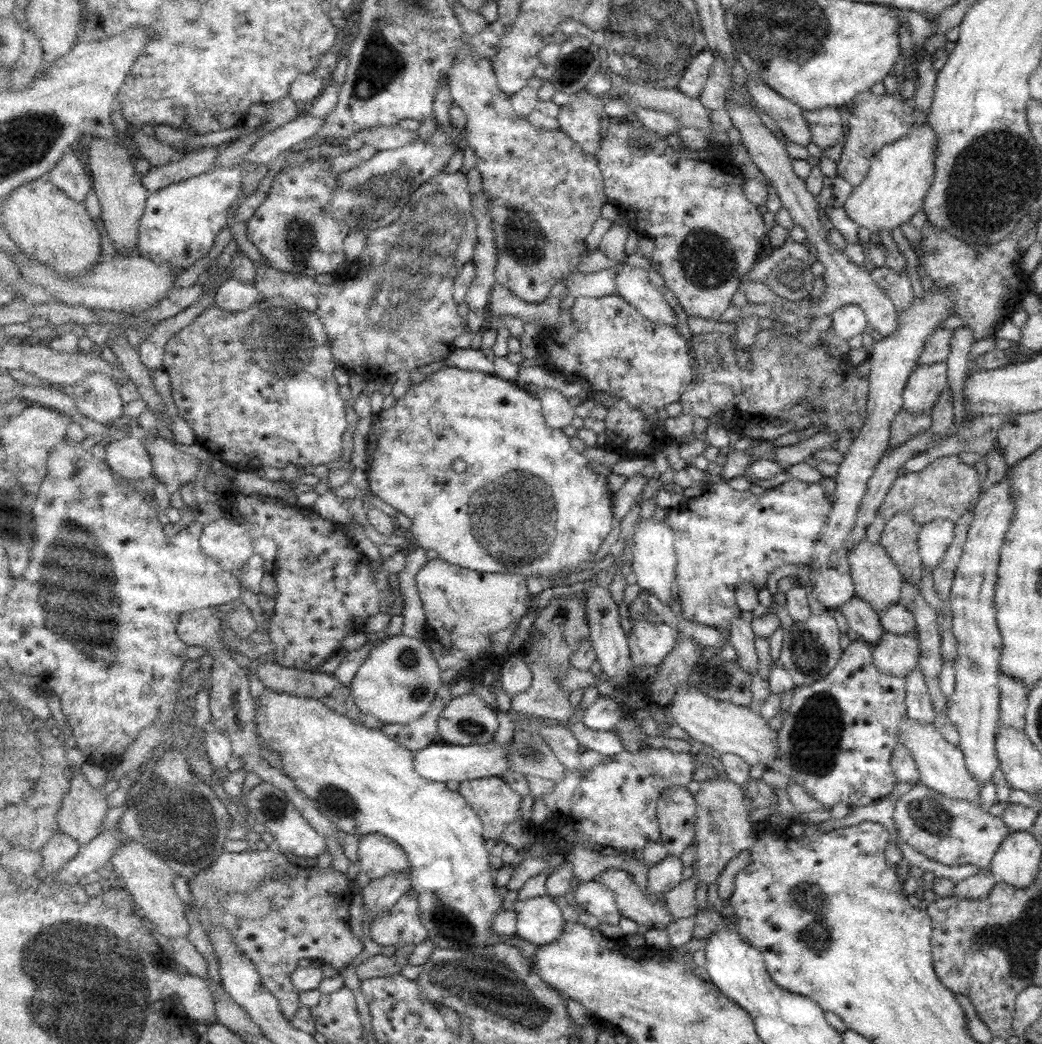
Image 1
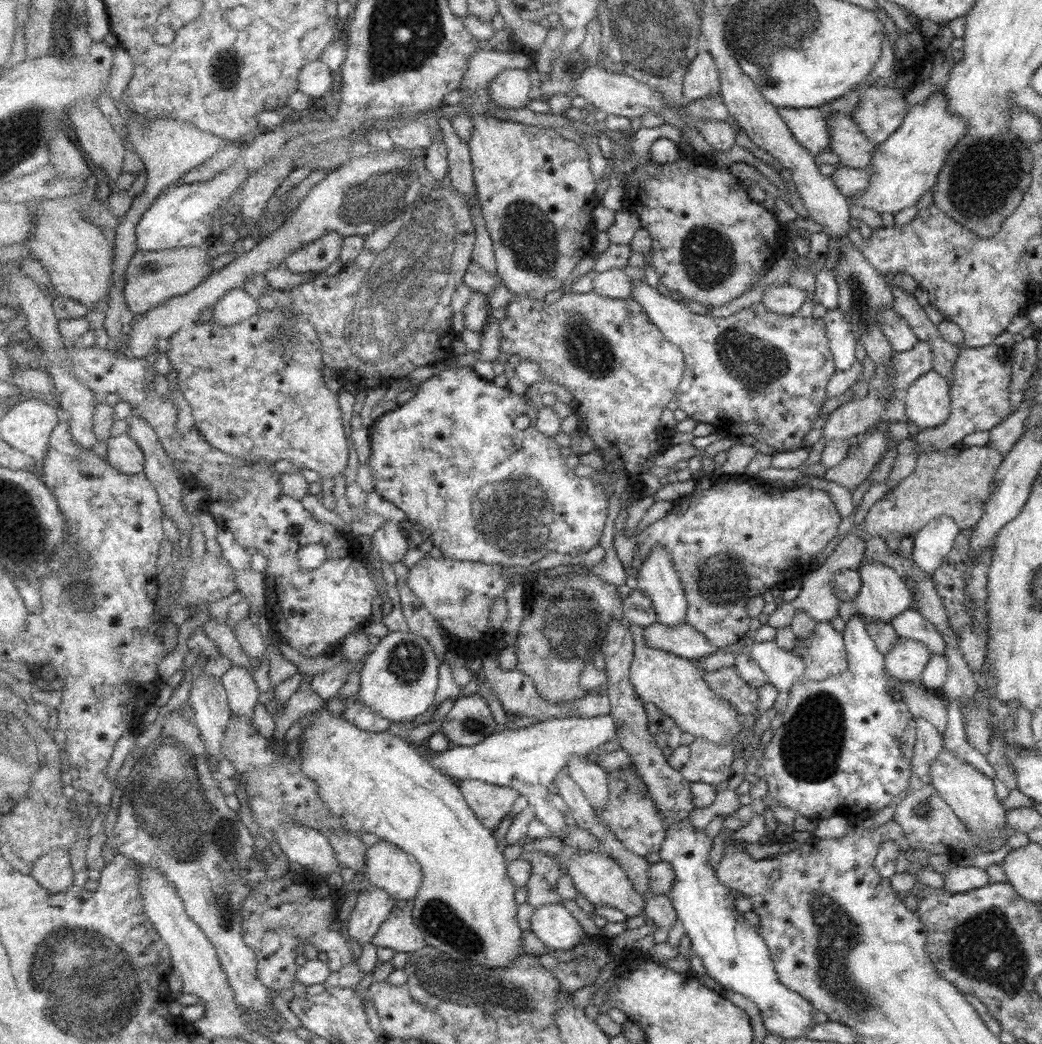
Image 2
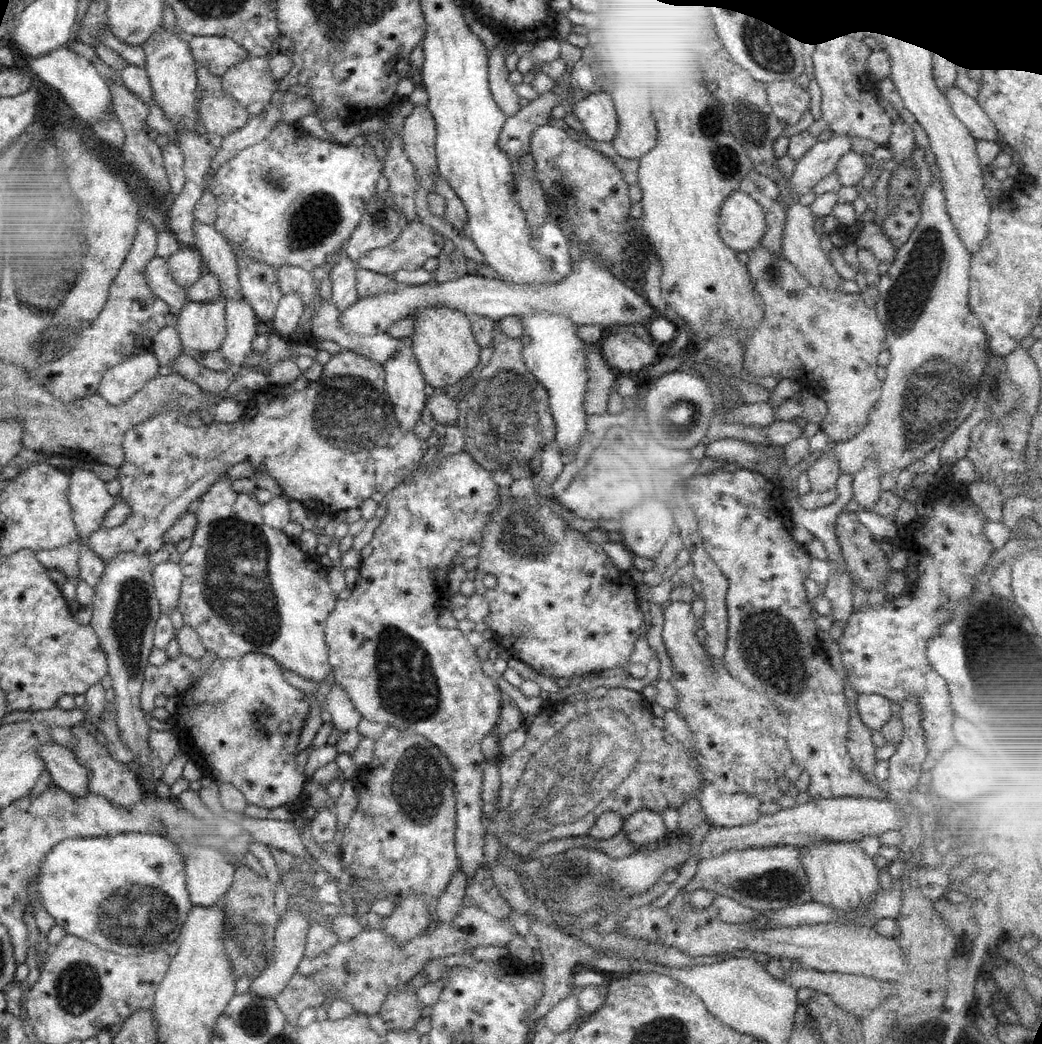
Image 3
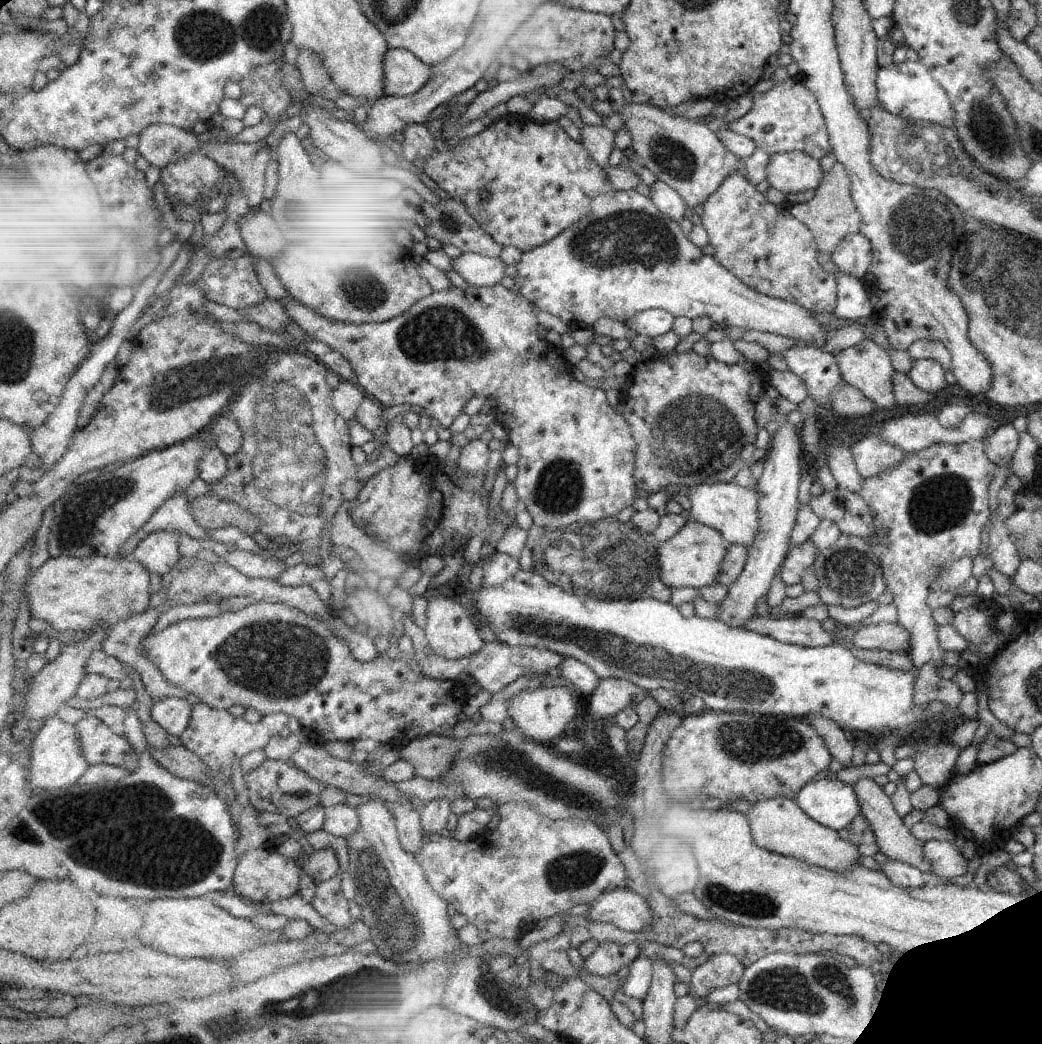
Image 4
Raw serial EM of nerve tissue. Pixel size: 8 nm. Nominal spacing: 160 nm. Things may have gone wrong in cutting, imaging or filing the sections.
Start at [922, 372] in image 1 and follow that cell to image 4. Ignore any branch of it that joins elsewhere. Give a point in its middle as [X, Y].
[791, 173]

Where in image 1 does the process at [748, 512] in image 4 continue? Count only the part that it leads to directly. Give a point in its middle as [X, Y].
[655, 559]

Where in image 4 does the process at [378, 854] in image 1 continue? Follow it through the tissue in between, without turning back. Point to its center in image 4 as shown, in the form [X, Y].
[675, 868]

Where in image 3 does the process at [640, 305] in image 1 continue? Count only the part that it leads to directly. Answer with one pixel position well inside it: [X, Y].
[246, 586]

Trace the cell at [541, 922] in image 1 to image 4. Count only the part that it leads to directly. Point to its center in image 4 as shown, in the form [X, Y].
[834, 802]

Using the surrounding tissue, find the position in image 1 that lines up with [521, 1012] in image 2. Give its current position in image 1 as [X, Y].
[521, 1012]

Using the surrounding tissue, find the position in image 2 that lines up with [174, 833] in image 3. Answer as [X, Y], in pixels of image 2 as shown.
[753, 118]

